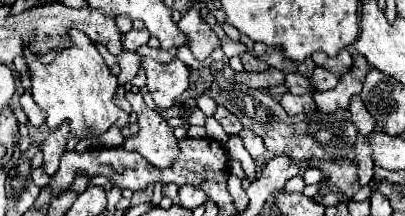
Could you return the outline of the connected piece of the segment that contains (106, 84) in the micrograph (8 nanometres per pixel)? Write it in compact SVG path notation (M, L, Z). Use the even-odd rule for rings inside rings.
M72 29L68 31L70 47L62 49L60 55L44 65L40 63L40 55L34 53L30 47L26 47L24 57L28 61L30 69L30 81L32 81L32 97L34 101L44 109L46 124L50 129L56 129L64 121L70 121L70 135L84 139L88 135L88 129L94 135L100 135L110 129L110 125L128 125L128 115L112 101L118 83L116 77L108 71L102 55L96 51L96 47L82 35L82 31Z

